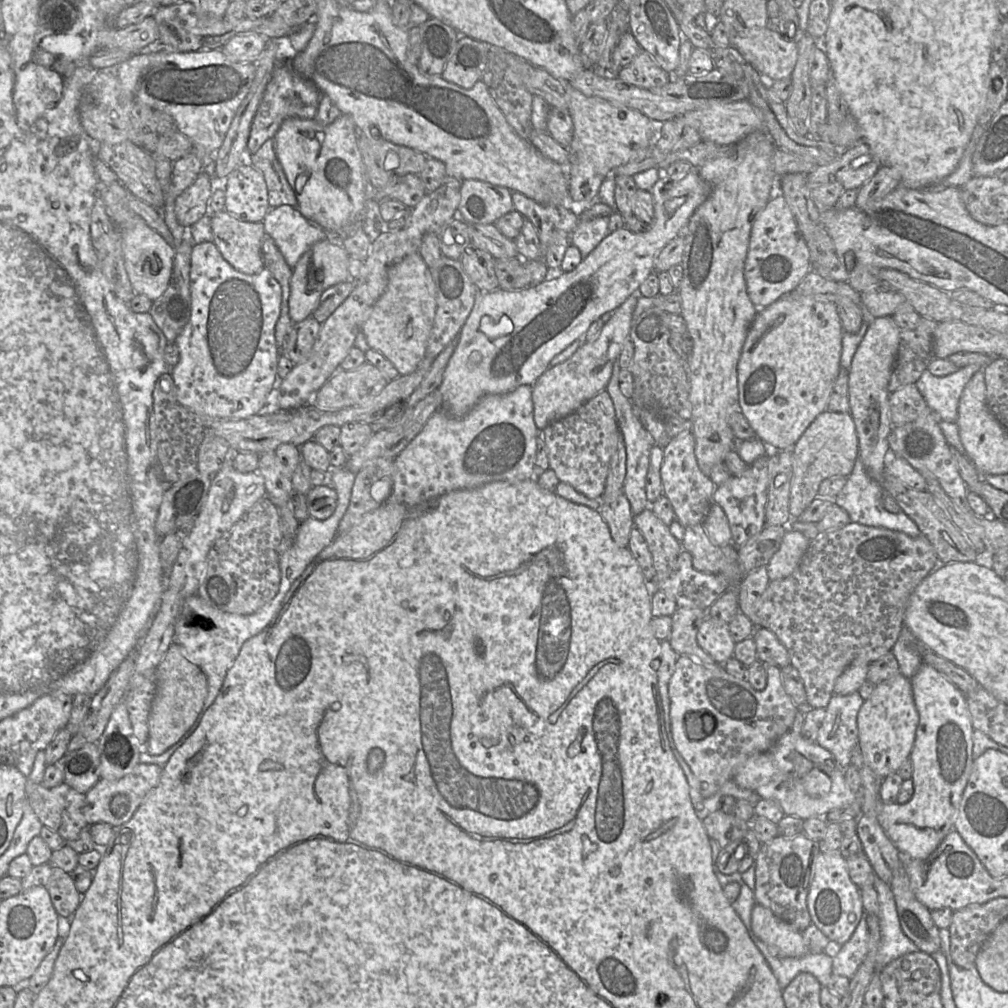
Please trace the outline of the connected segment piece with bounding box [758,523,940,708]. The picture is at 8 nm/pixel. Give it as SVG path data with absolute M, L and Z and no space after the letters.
M850 523L840 529L821 532L810 541L809 547L796 570L788 577L770 581L761 596L761 607L758 611L760 627L776 635L788 651L791 665L798 671L806 692L807 708L826 708L834 695L833 689L837 678L857 657L865 657L870 663L888 654L895 645L904 626L904 613L912 591L936 568L940 560L930 541L922 534L911 537L907 534L886 528Z

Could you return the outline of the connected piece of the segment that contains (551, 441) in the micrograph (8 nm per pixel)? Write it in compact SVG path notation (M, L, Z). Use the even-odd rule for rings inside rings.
M606 390L599 392L586 401L573 413L553 421L540 433L546 443L549 469L552 469L561 482L571 485L576 491L590 499L601 498L604 493L606 480L609 473L610 462L619 437L619 428L613 401Z

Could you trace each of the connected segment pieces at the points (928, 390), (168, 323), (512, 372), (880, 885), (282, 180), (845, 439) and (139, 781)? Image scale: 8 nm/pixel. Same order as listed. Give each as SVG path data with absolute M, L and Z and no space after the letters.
M972 364L960 367L956 372L941 377L934 376L926 370L915 385L939 420L956 422L964 387L983 368L978 364Z
M187 235L175 246L171 280L149 310L167 342L174 343L191 316L190 267L193 242Z
M692 171L677 181L670 177L660 178L649 192L653 196L655 211L649 230L635 233L623 227L609 233L574 270L552 272L538 285L515 291L478 291L438 387L442 395L442 409L454 417L463 417L486 395L505 394L521 385L533 386L548 369L551 360L584 336L594 321L607 312L615 311L630 295L638 293L640 285L654 271L654 261L660 251L687 227L696 209L708 198L711 187L697 171Z
M876 876L874 887L880 905L880 942L875 959L875 972L898 957L918 951L916 944L901 929L895 897L890 884Z
M270 138L252 156L253 166L264 176L270 208L289 205L299 210L295 192L291 188L277 158L275 139Z
M824 411L806 429L792 448L793 477L790 491L790 513L798 518L818 497L821 483L833 476L848 477L859 453L855 423L848 413Z
M140 762L126 776L117 780L100 778L86 793L85 818L89 825L99 822L108 823L115 828L129 822L141 804L158 785L164 766Z

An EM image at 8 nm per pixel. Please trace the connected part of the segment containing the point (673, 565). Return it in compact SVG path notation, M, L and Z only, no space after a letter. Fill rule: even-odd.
M651 507L634 516L634 526L644 536L652 556L656 580L663 580L677 568L677 558L683 550L681 543L671 534L669 527Z

